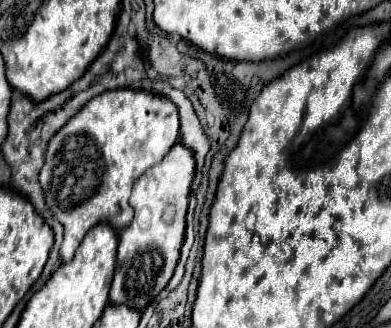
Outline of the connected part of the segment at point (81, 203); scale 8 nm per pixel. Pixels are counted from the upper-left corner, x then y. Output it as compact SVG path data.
M117 88L91 98L51 140L41 168L45 204L63 224L65 238L59 248L61 260L69 262L83 236L97 224L107 222L115 230L131 224L129 198L135 180L163 156L179 138L179 114L169 98L147 90Z

